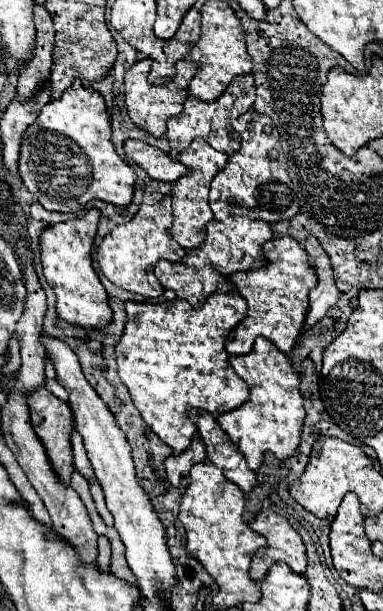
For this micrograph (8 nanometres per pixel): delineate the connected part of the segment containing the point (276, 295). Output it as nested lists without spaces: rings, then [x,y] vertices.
[[[272,238],[262,248],[266,264],[252,272],[234,272],[228,276],[238,290],[238,294],[246,300],[248,312],[244,320],[228,334],[226,352],[228,354],[246,354],[252,350],[252,344],[258,336],[270,340],[280,352],[288,354],[300,336],[304,316],[308,310],[308,292],[316,286],[316,274],[308,262],[306,250],[292,238]]]

